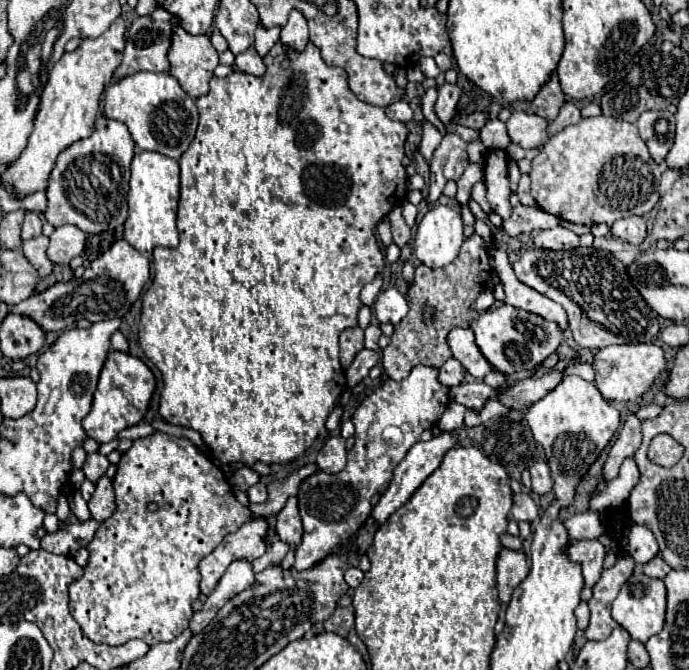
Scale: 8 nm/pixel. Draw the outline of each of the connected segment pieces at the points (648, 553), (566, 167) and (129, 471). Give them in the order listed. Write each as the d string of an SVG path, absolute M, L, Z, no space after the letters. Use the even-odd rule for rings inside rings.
M633 525L629 531L629 553L635 559L635 563L647 563L655 555L659 555L659 547L655 541L655 535L641 525Z
M605 115L587 117L581 119L577 125L569 125L561 133L551 135L549 143L533 159L531 195L543 211L563 221L581 223L589 227L597 223L611 225L613 221L623 217L645 215L655 207L655 203L659 201L655 171L657 163L649 157L645 141L639 137L637 127L633 123Z
M159 431L133 441L133 447L121 455L113 487L117 511L101 523L89 543L89 565L85 567L85 575L69 587L69 607L91 641L121 645L129 639L141 639L153 647L185 631L193 615L191 603L199 597L197 563L225 535L237 531L251 517L249 509L235 499L225 475L189 439L169 437ZM149 503L155 503L157 509L151 511Z

